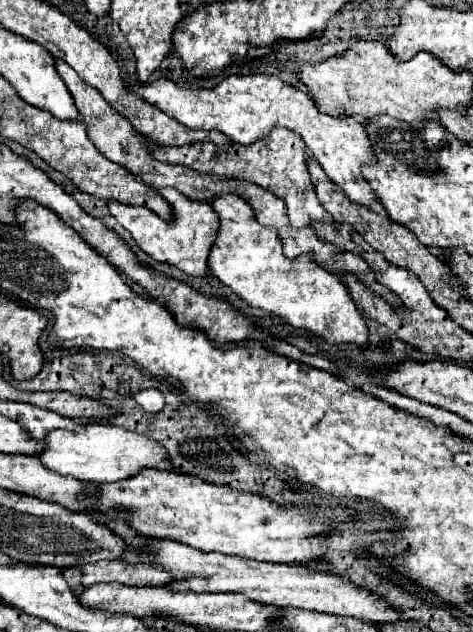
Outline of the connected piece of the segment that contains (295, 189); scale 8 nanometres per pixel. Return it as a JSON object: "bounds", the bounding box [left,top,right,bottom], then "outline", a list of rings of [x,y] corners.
{"bounds":[148,127,332,227],"outline":[[[274,127],[266,139],[258,139],[258,143],[252,143],[250,147],[242,147],[240,143],[230,143],[226,147],[218,147],[214,143],[194,143],[186,147],[162,147],[162,145],[150,145],[148,151],[154,155],[154,159],[174,165],[186,165],[198,173],[210,173],[210,175],[224,175],[234,179],[250,181],[276,197],[286,201],[288,207],[288,219],[292,227],[304,227],[312,225],[314,221],[332,221],[332,217],[322,209],[314,185],[310,181],[310,173],[306,167],[306,145],[302,137],[286,127]]]}

